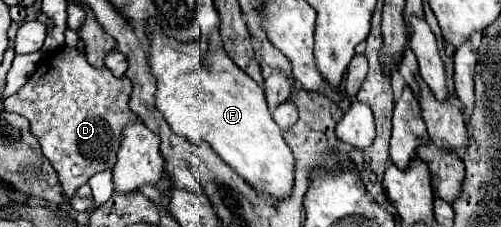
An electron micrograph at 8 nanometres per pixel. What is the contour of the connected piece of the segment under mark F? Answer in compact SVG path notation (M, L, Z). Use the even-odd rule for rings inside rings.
M151 26L149 32L149 68L157 80L155 92L155 106L171 126L175 134L185 136L192 144L200 140L209 142L211 148L239 174L247 180L247 184L259 192L267 192L277 200L285 200L293 188L293 168L295 158L291 148L283 140L281 128L273 120L271 112L267 110L263 88L249 78L231 58L225 54L223 46L209 46L207 52L199 50L197 38L191 42L179 42L161 30Z

